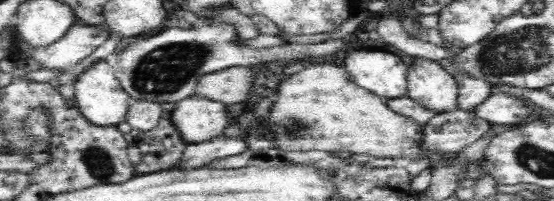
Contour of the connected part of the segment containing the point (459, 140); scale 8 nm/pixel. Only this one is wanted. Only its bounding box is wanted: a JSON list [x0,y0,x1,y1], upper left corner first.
[425,108,494,153]

